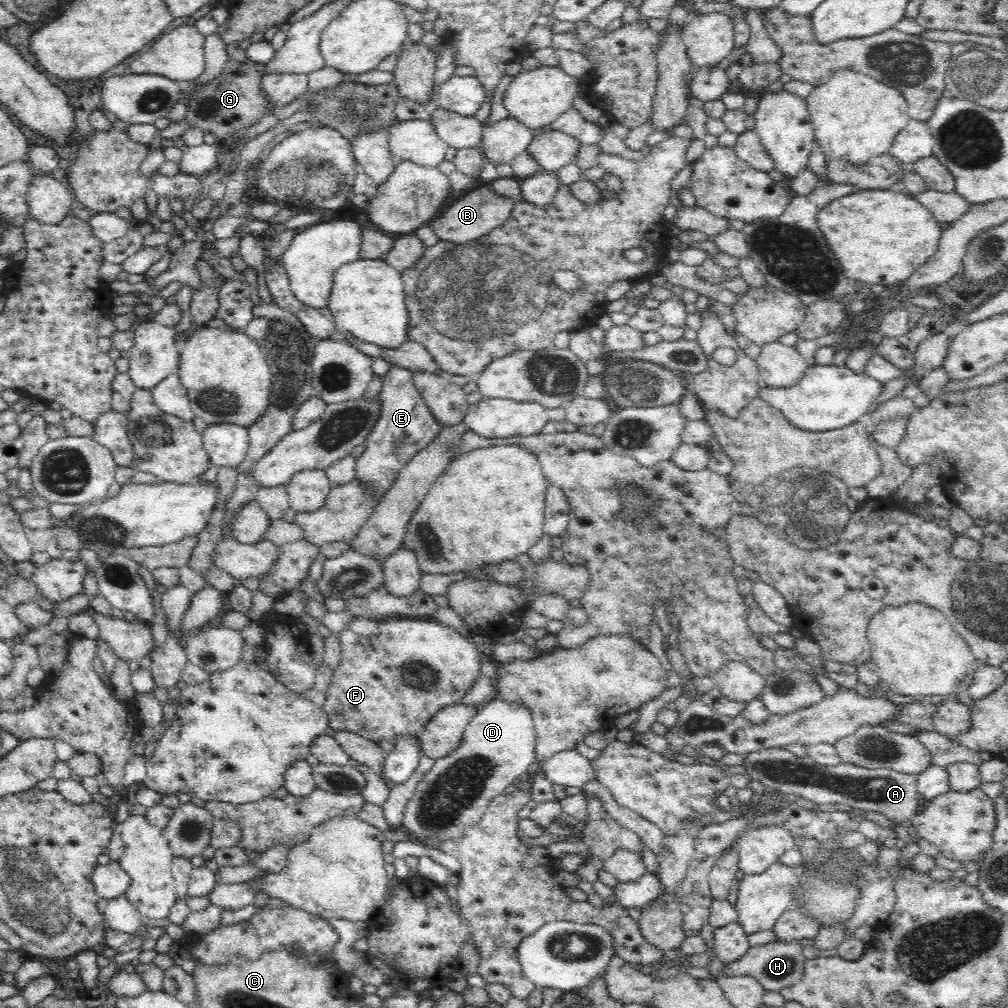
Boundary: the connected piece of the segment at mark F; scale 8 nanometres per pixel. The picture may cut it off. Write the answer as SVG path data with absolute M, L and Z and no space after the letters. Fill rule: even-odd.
M391 619L378 622L376 632L370 636L360 636L346 628L339 632L339 643L342 649L340 664L334 669L323 706L329 718L329 727L336 732L360 734L377 743L394 741L398 736L418 737L442 708L461 702L464 694L482 675L480 666L484 656L478 651L476 643L438 622Z

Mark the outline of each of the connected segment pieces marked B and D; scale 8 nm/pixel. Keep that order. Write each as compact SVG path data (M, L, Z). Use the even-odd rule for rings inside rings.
M487 184L484 187L472 188L467 192L456 194L442 212L428 224L436 231L436 235L440 237L440 242L464 244L481 236L486 236L504 224L512 212L512 208L514 208L515 202L513 198L494 192L490 184Z
M495 696L490 702L476 708L470 724L465 729L459 748L445 758L435 761L434 767L415 789L414 797L408 802L402 829L408 830L420 842L426 839L445 841L461 837L463 830L478 824L490 802L502 794L516 780L527 777L536 757L536 732L532 713L526 705L507 701Z

